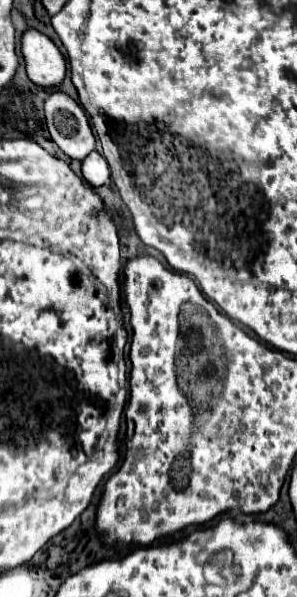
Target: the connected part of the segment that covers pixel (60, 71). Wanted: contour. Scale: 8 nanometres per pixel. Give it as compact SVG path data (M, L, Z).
M41 32L23 34L21 52L27 64L29 80L41 88L57 88L65 78L65 58L59 48Z

